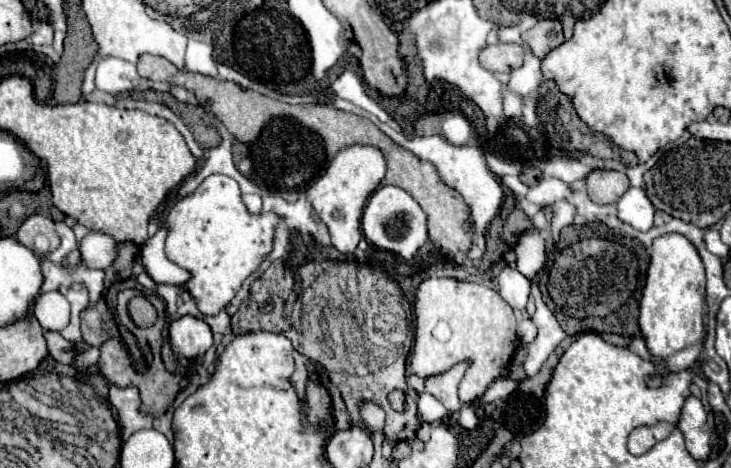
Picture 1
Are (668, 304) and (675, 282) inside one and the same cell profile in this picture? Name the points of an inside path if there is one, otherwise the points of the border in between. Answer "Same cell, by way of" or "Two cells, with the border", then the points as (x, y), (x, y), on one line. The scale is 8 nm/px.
Same cell, by way of (674, 293)

